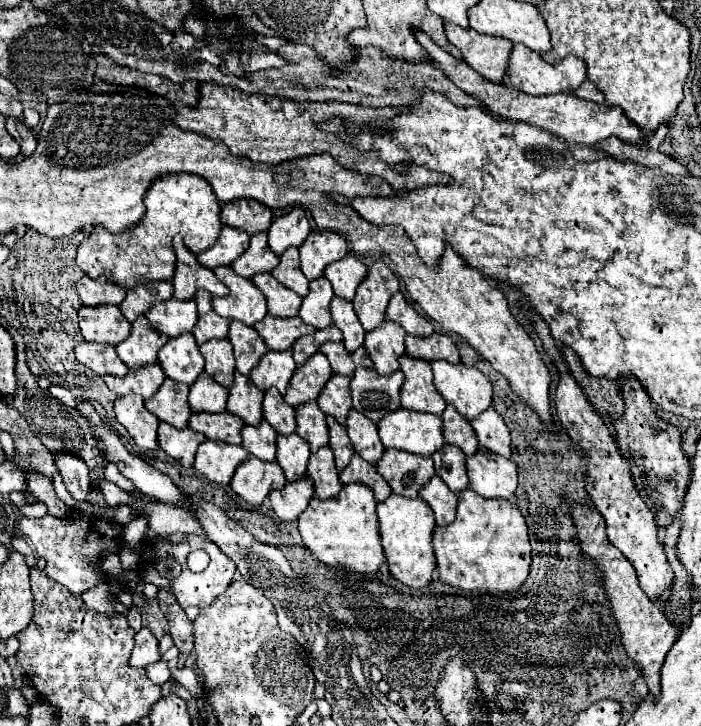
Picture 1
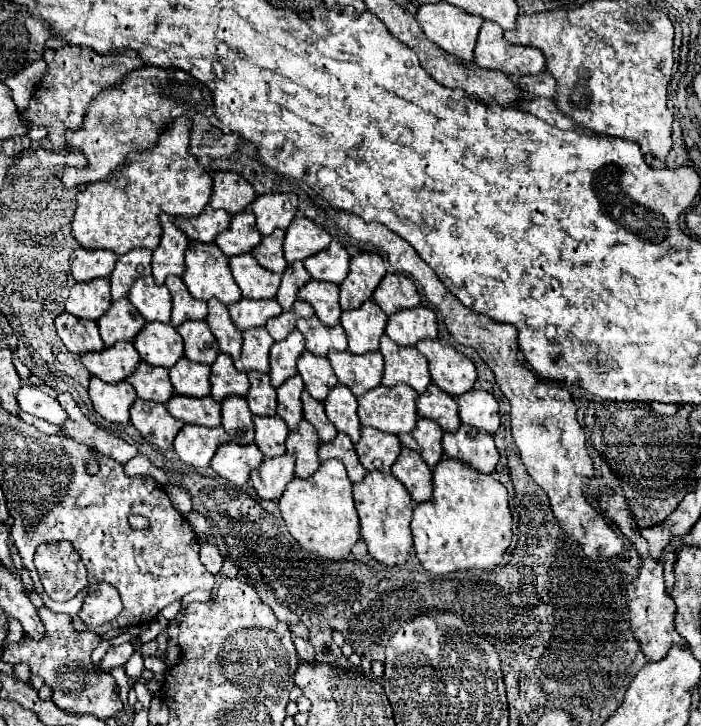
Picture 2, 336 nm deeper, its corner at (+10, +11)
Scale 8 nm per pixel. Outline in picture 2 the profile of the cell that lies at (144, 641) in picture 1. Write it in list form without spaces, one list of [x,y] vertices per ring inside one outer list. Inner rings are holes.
[[[126,642],[126,644],[120,644],[120,646],[112,646],[112,648],[108,650],[108,654],[102,658],[100,668],[102,668],[104,672],[110,672],[112,668],[126,664],[132,654],[134,654],[134,644],[132,644],[132,642]]]

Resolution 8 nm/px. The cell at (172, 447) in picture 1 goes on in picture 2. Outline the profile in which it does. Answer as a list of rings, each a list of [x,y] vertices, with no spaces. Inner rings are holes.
[[[136,400],[130,408],[130,422],[138,428],[138,432],[158,448],[172,448],[172,440],[178,430],[184,426],[182,420],[176,420],[164,404]]]

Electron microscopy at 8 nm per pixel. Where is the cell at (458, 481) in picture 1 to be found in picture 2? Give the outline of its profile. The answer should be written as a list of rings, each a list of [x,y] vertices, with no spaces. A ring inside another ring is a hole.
[[[420,418],[416,428],[410,434],[400,434],[398,438],[406,448],[416,450],[430,468],[434,468],[444,456],[442,436],[444,436],[444,432],[434,420]]]

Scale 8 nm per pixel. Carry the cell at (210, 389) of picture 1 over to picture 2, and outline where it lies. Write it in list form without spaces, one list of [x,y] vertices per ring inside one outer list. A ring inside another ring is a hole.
[[[180,358],[170,368],[170,380],[176,394],[204,398],[210,394],[210,366]]]

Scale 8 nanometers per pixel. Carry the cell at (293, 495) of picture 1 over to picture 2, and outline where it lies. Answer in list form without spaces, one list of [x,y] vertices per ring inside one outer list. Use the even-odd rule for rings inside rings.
[[[290,454],[266,458],[258,470],[250,472],[252,486],[256,488],[256,494],[264,500],[278,500],[292,478],[294,478],[294,456]]]

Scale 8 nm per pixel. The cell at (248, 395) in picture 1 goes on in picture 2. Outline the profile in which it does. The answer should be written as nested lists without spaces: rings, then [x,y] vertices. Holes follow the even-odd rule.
[[[218,354],[216,362],[212,364],[210,372],[210,384],[212,384],[212,398],[222,402],[226,396],[246,396],[250,384],[244,372],[238,372],[234,368],[234,362],[226,354]]]

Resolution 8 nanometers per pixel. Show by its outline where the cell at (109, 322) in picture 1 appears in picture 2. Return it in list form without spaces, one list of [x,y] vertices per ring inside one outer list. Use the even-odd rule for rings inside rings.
[[[98,278],[86,284],[76,284],[66,300],[68,314],[82,320],[98,320],[112,304],[108,278]]]

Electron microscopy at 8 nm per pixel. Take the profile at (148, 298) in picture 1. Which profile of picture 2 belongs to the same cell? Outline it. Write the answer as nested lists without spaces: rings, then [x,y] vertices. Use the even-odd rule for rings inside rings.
[[[132,250],[124,256],[118,256],[116,268],[110,274],[112,300],[126,298],[134,280],[152,274],[152,252],[150,250]]]

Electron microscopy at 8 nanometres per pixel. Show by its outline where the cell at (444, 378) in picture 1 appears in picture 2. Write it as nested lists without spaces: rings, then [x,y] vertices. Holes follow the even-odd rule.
[[[422,340],[416,344],[416,348],[426,356],[432,382],[440,390],[452,398],[458,398],[464,392],[472,390],[476,382],[476,368],[470,358],[442,340]]]

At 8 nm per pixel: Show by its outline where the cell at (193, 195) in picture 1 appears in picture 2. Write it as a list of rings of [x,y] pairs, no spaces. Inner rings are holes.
[[[176,120],[160,136],[160,142],[150,152],[132,152],[126,164],[110,178],[100,180],[96,184],[88,184],[84,192],[78,192],[76,214],[72,222],[72,236],[78,240],[78,244],[86,250],[112,250],[118,256],[128,254],[134,248],[154,250],[160,244],[162,234],[162,224],[158,220],[160,212],[166,212],[174,218],[176,216],[194,218],[200,212],[204,212],[212,194],[212,178],[206,172],[206,168],[194,156],[188,154],[188,142],[190,142],[190,120]]]

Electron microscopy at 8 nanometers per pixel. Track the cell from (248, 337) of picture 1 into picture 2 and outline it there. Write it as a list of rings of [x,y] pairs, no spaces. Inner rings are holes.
[[[208,300],[208,326],[214,332],[218,346],[222,352],[226,352],[232,360],[240,358],[240,350],[242,350],[242,332],[238,332],[238,328],[234,328],[230,314],[228,314],[228,306],[222,304],[220,300]]]

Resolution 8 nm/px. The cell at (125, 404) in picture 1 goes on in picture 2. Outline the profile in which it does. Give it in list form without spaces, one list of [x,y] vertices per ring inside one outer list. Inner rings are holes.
[[[96,376],[90,378],[90,400],[94,410],[108,422],[128,424],[130,422],[130,406],[136,400],[134,388],[122,380],[118,384],[106,384]]]

